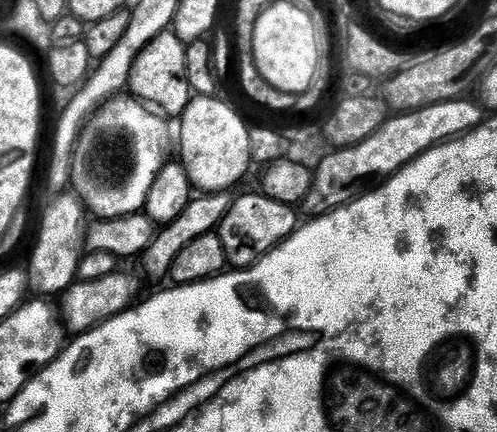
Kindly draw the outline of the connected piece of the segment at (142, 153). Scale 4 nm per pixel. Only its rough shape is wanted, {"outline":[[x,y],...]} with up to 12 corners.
{"outline":[[131,95],[79,134],[70,181],[97,218],[147,206],[167,123]]}

